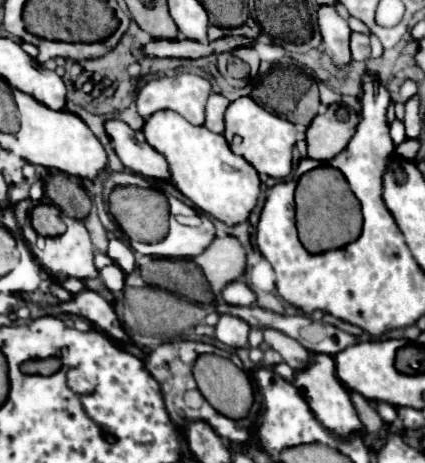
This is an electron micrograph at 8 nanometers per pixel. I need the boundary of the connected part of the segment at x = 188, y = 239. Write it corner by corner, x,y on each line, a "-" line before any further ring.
171,196
171,226
165,240
157,244
145,244
145,242
131,242
133,250
139,254
149,254
157,258
195,258
199,256
213,240
215,240
215,226
213,222
201,214
199,226
185,226
177,222
177,214
191,214
197,216
197,210
181,202
179,198

